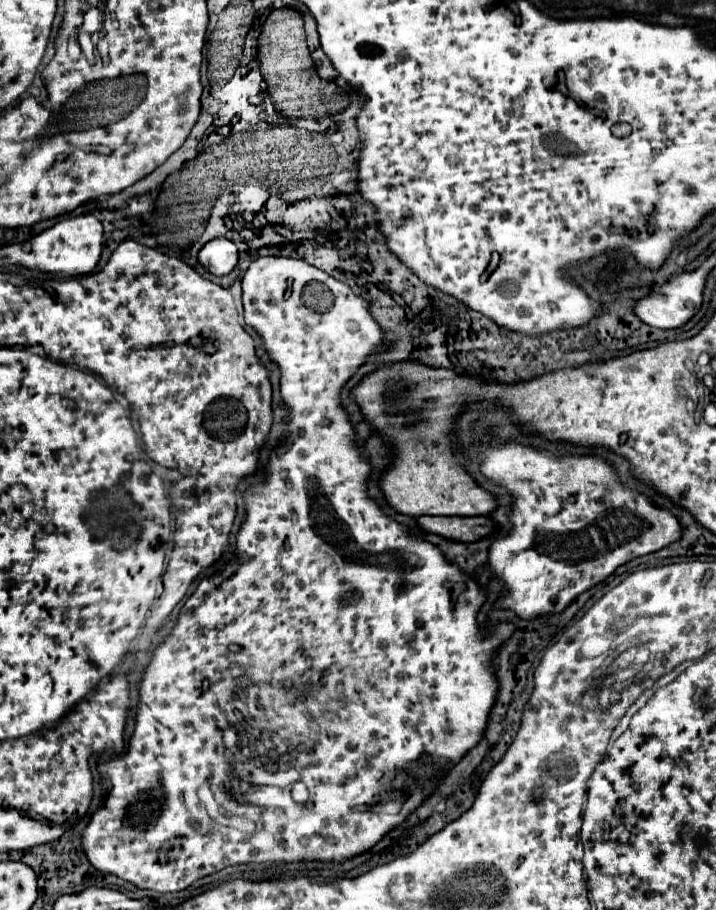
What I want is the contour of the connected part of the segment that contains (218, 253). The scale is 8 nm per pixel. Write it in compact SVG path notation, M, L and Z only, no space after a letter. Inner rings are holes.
M218 237L200 249L198 261L214 275L228 275L238 263L238 249L230 239Z

